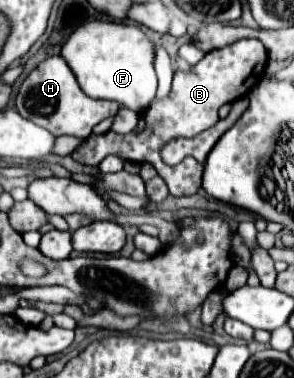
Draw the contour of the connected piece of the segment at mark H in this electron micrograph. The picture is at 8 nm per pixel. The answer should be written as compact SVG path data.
M50 56L42 60L20 84L18 94L16 94L16 110L22 114L26 120L46 128L54 136L76 136L76 138L88 138L92 134L92 128L100 124L106 118L112 118L118 112L120 104L110 102L110 100L94 100L86 96L72 70L64 62L62 56Z

